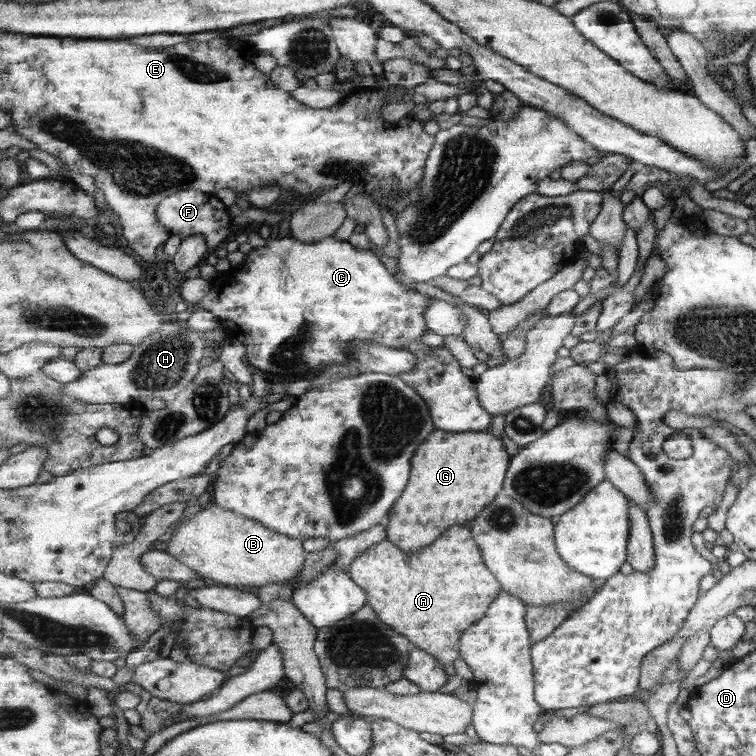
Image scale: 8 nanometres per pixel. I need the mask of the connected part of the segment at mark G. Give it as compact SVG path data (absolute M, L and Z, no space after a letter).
M435 429L413 460L411 484L388 515L387 536L403 550L419 550L437 541L449 526L477 518L504 490L512 455L490 430L449 432Z

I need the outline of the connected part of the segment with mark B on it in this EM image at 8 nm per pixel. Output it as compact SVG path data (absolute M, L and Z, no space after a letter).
M217 503L207 504L207 507L193 514L179 524L175 534L168 540L166 551L195 570L207 582L227 587L235 586L265 586L265 584L292 584L303 572L307 564L307 551L302 540L284 535L275 529L267 528L259 521L241 516L239 513L227 510Z

